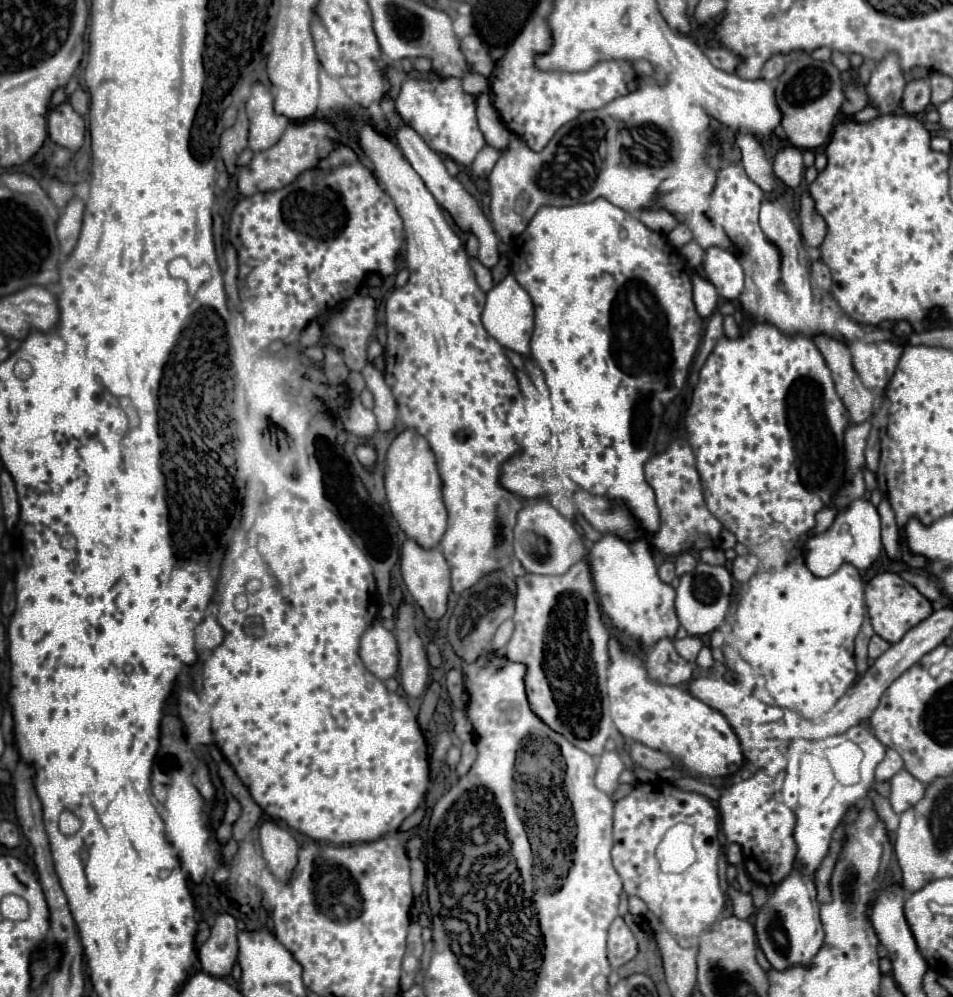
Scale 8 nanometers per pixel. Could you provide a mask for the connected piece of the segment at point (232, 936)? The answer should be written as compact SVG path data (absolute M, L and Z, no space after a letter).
M219 914L211 936L199 948L199 960L203 972L223 978L229 976L237 960L237 926L231 914Z

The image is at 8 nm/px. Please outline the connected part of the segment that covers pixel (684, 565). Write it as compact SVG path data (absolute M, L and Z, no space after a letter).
M679 554L675 558L675 574L683 576L685 572L691 572L697 566L697 558L693 554Z

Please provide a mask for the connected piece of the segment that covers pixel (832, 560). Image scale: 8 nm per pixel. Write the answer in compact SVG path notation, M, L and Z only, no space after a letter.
M863 498L853 500L853 504L849 504L845 510L841 510L835 516L835 522L825 532L801 538L801 552L805 558L805 566L809 568L809 572L813 572L813 576L819 578L831 576L833 572L837 572L837 568L841 568L841 564L847 562L859 570L867 570L881 554L879 532L881 532L881 522L879 522L877 508Z

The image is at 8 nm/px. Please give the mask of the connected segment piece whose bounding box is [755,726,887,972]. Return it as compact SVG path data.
M853 726L843 734L843 738L853 740L859 748L863 748L861 780L851 786L839 784L831 766L825 764L823 760L827 750L825 742L809 744L807 740L793 740L789 746L789 764L781 790L781 800L797 816L797 826L793 834L797 842L797 860L793 872L775 888L767 904L757 912L757 920L755 920L759 946L767 956L769 964L779 972L791 966L809 968L815 954L823 946L825 934L819 920L819 904L815 900L817 890L813 884L813 872L819 868L821 860L825 858L831 844L831 832L841 824L841 820L847 814L847 808L867 798L867 790L873 786L875 780L875 768L887 752L887 748L875 738L875 734L867 726Z

